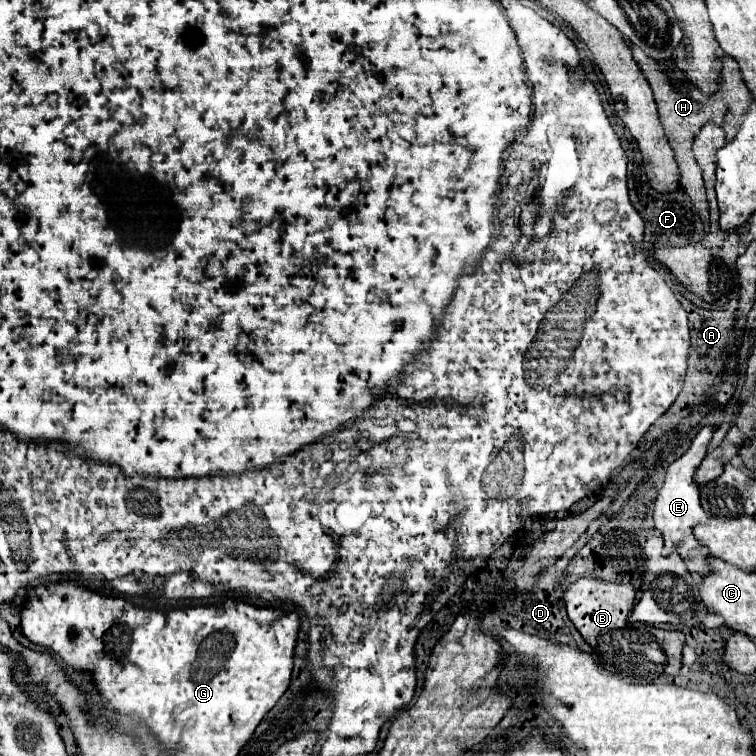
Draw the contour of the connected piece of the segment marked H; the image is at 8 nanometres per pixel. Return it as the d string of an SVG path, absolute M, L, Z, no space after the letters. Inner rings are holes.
M629 44L629 48L633 50L633 58L639 64L639 68L643 70L643 74L645 74L645 78L647 78L651 90L653 90L663 130L669 138L669 144L675 152L675 160L677 160L679 172L681 172L681 186L689 194L689 198L693 200L701 220L707 224L709 222L709 206L707 206L707 200L705 200L701 170L699 170L695 156L691 152L691 144L693 144L693 136L697 134L697 128L701 128L701 124L705 124L705 120L713 120L715 124L721 124L727 140L733 140L733 136L737 134L737 128L741 124L741 116L745 114L745 108L749 106L749 100L751 100L751 94L745 86L745 80L741 78L739 66L731 56L725 56L723 68L721 68L719 90L707 96L697 86L693 86L689 82L685 72L679 70L673 60L653 60L637 44Z

